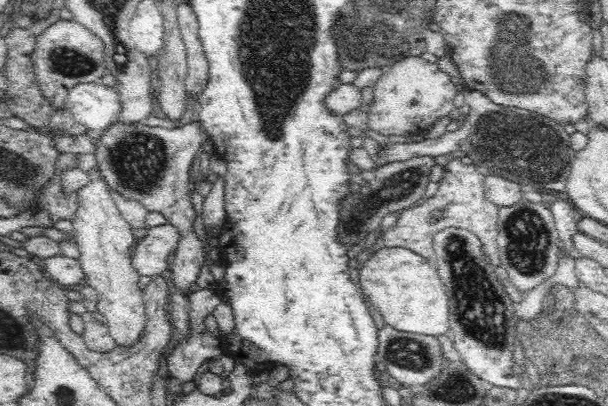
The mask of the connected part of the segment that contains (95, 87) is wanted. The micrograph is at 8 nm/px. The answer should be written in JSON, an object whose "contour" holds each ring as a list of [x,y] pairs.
{"contour":[[[98,82],[74,84],[64,100],[66,110],[92,133],[119,119],[120,101],[115,88]]]}

